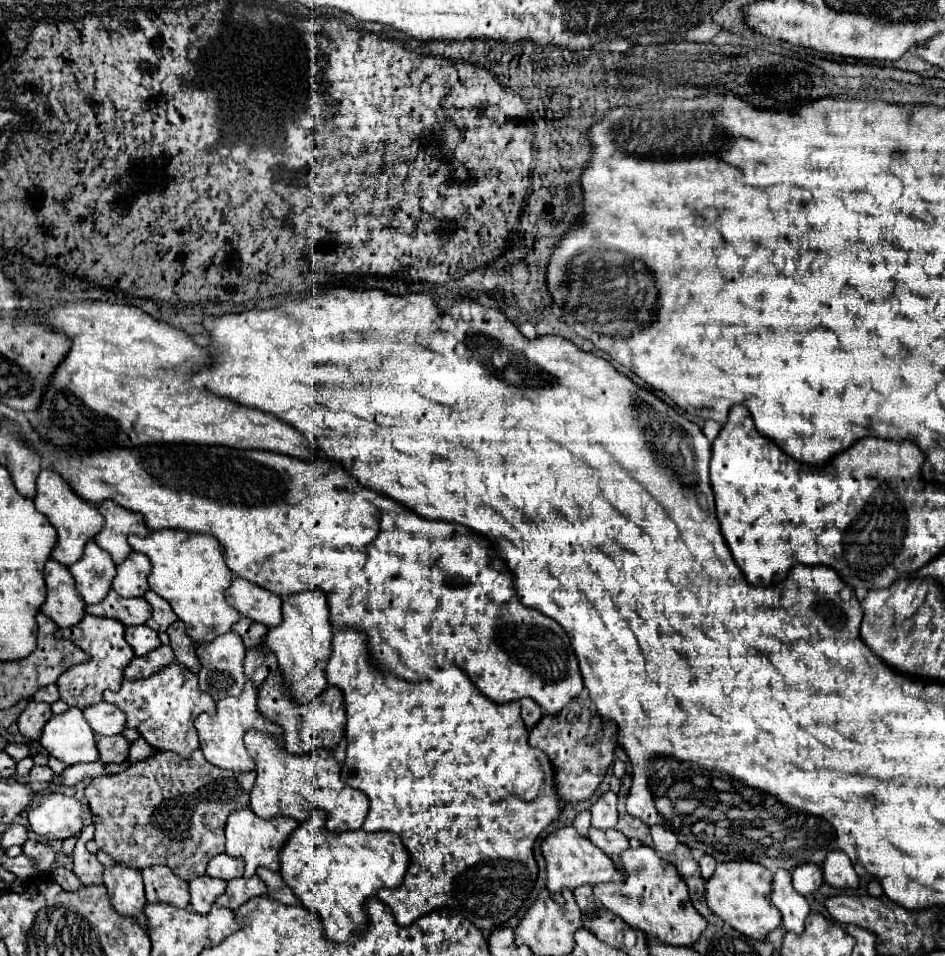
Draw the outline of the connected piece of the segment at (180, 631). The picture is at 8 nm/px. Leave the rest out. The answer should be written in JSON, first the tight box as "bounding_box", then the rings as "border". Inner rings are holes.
{"bounding_box":[168,620,200,674],"border":[[[178,620],[168,628],[168,636],[170,636],[170,646],[176,654],[176,660],[180,664],[184,664],[190,672],[198,674],[200,672],[200,664],[198,664],[198,656],[194,650],[194,642],[186,636],[186,628],[184,624]]]}

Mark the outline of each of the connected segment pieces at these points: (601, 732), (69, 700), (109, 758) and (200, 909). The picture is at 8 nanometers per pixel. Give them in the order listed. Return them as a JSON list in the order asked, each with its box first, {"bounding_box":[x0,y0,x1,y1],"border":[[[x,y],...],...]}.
[{"bounding_box":[530,702,616,802],"border":[[[572,702],[562,710],[562,714],[542,716],[530,732],[530,746],[544,750],[552,760],[558,796],[564,802],[578,802],[590,798],[604,780],[608,766],[614,760],[616,734],[614,722],[606,722],[594,708],[582,708]]]},{"bounding_box":[56,614,134,708],"border":[[[86,614],[80,624],[76,624],[74,628],[58,630],[56,634],[60,638],[72,640],[78,648],[82,648],[90,654],[88,662],[84,662],[82,666],[68,668],[58,678],[56,684],[60,690],[60,700],[64,700],[70,708],[88,708],[92,704],[102,702],[104,690],[118,690],[120,688],[120,684],[124,680],[124,668],[134,658],[134,650],[124,640],[124,626],[118,624],[118,620],[106,620],[106,618]]]},{"bounding_box":[98,736,130,764],"border":[[[98,736],[98,752],[100,752],[100,762],[116,762],[122,764],[128,758],[130,742],[126,742],[124,736]]]},{"bounding_box":[190,876,226,914],"border":[[[210,876],[190,880],[190,906],[196,914],[208,914],[218,896],[226,892],[224,880],[212,880]]]}]

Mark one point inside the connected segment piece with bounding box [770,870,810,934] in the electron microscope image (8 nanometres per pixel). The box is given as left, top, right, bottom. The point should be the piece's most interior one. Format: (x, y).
(793, 906)

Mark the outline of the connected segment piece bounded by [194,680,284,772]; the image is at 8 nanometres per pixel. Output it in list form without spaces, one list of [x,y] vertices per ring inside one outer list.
[[[248,680],[244,684],[244,692],[240,696],[224,698],[216,704],[218,712],[214,716],[202,714],[202,716],[196,718],[194,724],[196,724],[198,736],[200,736],[200,750],[204,752],[206,760],[210,764],[216,764],[222,770],[232,770],[232,772],[250,772],[250,770],[254,770],[254,760],[248,756],[248,752],[244,748],[244,734],[248,730],[258,730],[258,732],[264,732],[268,736],[274,736],[276,742],[284,748],[282,728],[278,728],[276,724],[272,724],[264,716],[260,716],[260,712],[256,708],[256,700],[258,700],[258,690]]]

